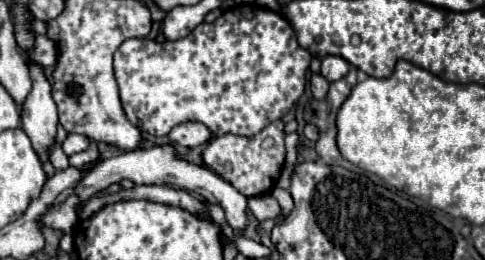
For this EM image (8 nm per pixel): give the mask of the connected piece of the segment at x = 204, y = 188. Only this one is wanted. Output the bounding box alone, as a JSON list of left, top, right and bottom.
[42,143,248,235]

